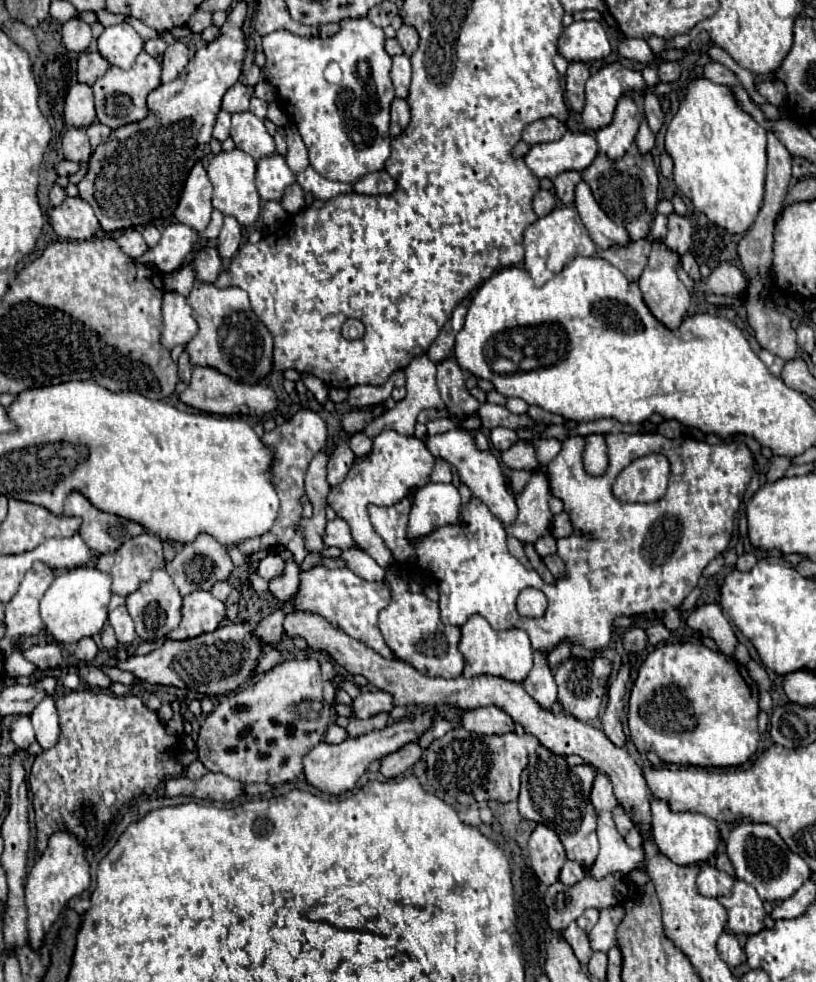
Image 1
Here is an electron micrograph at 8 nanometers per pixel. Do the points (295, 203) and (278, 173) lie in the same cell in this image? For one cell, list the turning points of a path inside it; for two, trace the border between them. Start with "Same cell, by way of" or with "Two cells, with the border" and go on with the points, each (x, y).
Two cells, with the border (280, 202), (283, 200), (286, 190), (290, 186), (292, 186), (292, 184), (297, 183)

